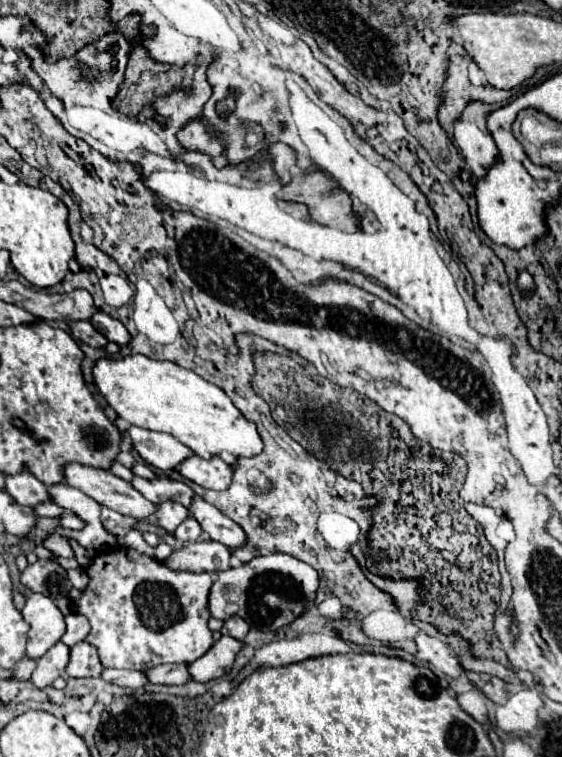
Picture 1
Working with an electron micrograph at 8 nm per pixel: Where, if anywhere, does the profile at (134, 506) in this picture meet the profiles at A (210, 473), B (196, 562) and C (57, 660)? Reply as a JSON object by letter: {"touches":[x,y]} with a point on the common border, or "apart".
{"A":"apart","B":"apart","C":"apart"}

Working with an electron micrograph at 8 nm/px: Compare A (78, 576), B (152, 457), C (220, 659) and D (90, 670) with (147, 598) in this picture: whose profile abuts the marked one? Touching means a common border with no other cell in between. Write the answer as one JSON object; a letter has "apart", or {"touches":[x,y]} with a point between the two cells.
{"A":{"touches":[89,579]},"B":"apart","C":{"touches":[202,654]},"D":{"touches":[97,652]}}

